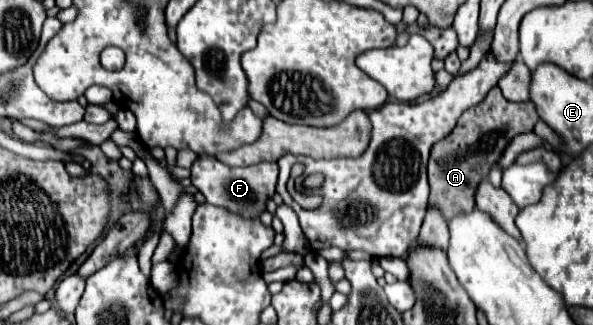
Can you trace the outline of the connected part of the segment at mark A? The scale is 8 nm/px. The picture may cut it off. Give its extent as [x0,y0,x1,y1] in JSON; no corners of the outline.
[428,86,538,220]

